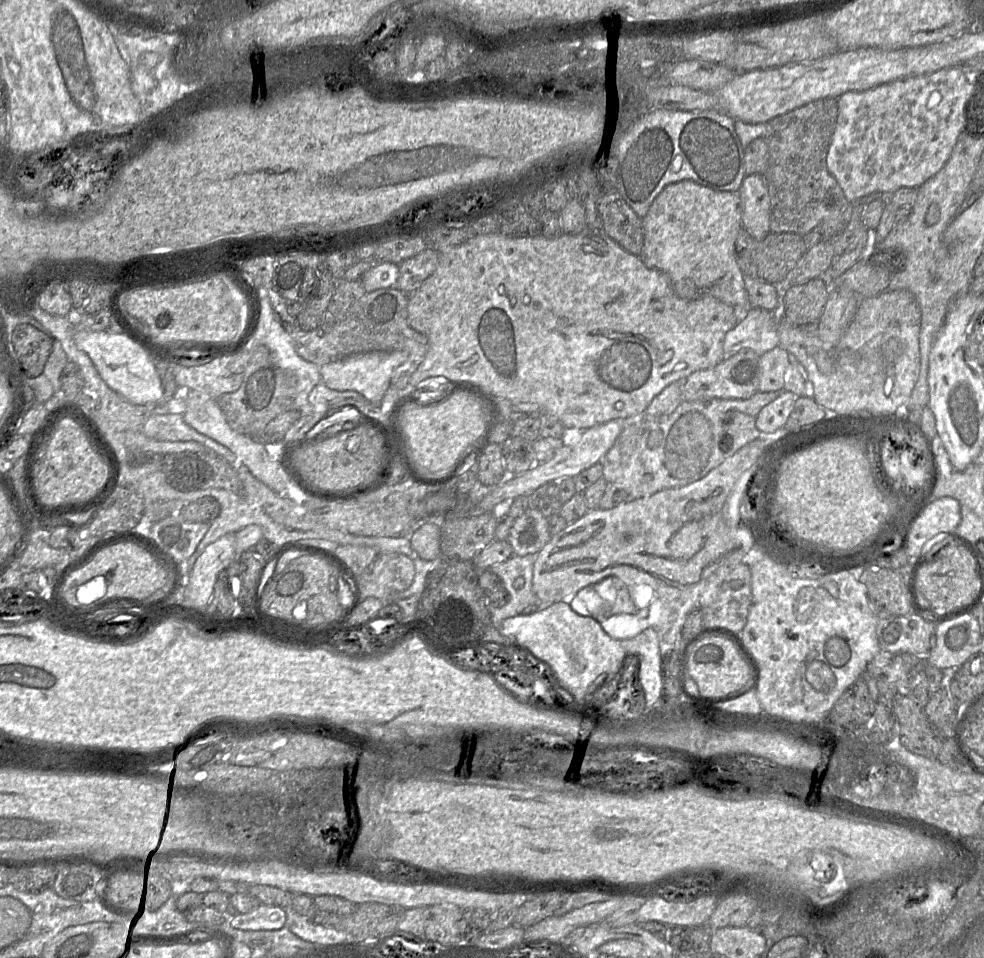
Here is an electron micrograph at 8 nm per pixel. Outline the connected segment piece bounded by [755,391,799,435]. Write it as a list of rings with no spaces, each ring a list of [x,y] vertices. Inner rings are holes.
[[[789,391],[782,393],[772,402],[764,406],[755,417],[757,429],[763,435],[784,432],[785,424],[799,396]]]

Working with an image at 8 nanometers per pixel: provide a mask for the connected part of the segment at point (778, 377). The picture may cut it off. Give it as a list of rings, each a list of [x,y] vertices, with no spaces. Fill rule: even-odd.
[[[779,345],[760,356],[758,391],[783,390],[784,374],[789,364],[788,352]]]

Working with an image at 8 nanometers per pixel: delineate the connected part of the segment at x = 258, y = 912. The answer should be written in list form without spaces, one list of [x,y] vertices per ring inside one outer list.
[[[261,904],[249,913],[235,914],[231,925],[240,930],[279,930],[286,924],[290,908]]]

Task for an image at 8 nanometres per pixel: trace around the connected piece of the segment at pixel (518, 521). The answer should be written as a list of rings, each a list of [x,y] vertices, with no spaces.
[[[528,508],[515,518],[507,541],[514,555],[537,554],[550,540],[549,518],[536,508]]]

